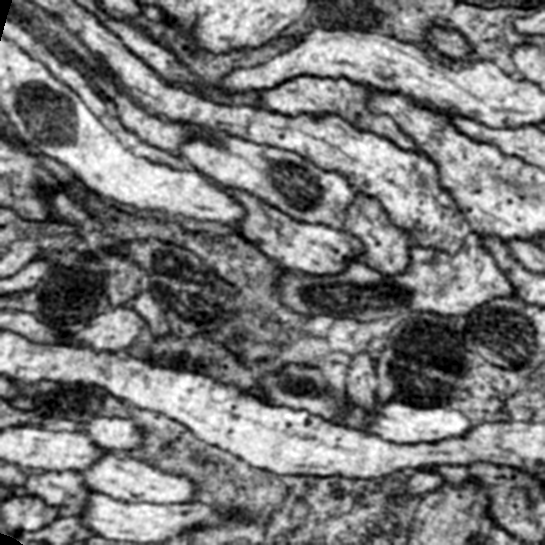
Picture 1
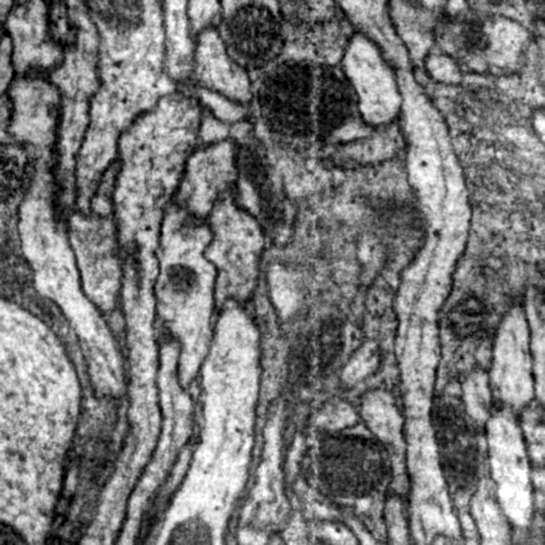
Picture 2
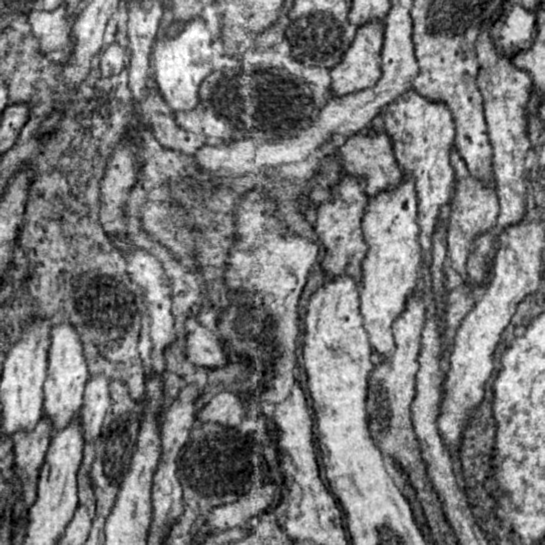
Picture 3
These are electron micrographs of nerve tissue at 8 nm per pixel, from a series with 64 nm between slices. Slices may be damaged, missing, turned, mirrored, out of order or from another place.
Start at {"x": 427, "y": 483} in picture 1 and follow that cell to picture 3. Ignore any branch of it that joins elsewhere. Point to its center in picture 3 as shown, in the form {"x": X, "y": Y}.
{"x": 114, "y": 57}

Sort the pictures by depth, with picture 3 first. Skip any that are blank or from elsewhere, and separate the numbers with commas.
3, 2, 1

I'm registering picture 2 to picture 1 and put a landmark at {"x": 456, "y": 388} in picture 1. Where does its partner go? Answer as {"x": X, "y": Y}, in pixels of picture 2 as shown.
{"x": 322, "y": 67}

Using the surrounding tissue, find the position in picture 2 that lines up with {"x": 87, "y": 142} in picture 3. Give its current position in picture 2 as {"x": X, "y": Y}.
{"x": 479, "y": 155}

